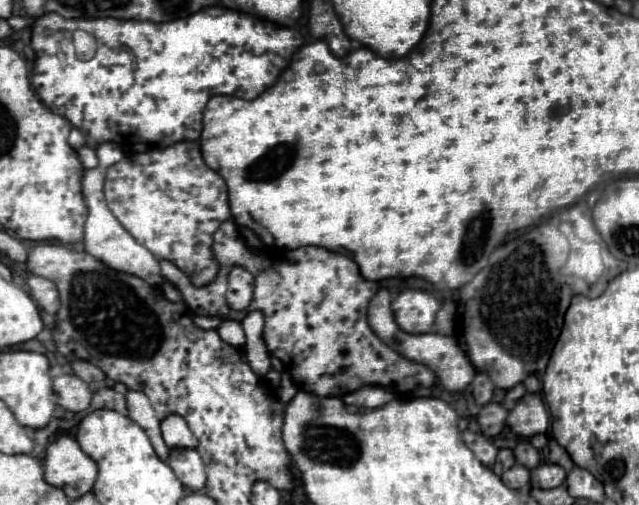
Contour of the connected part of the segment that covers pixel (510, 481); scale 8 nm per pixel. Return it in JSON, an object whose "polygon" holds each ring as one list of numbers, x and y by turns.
{"polygon":[[514,465,508,471,504,471,500,475,500,479,506,483,506,487,520,489,520,487,524,487,524,485,530,483,530,471,526,467,522,467,522,465]]}

